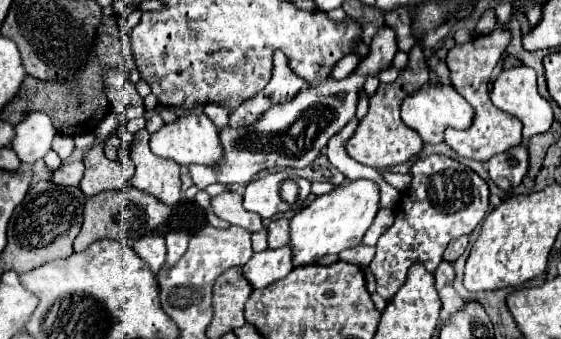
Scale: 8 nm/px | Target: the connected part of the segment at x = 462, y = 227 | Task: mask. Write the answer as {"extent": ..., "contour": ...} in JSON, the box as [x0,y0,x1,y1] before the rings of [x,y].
{"extent":[370,154,488,300],"contour":[[[432,154],[416,160],[410,166],[412,184],[402,192],[402,200],[396,206],[394,224],[380,236],[376,244],[376,256],[370,262],[370,270],[376,278],[376,292],[390,300],[406,280],[408,268],[416,262],[434,272],[450,240],[470,234],[488,212],[488,184],[468,166],[442,156]]]}

